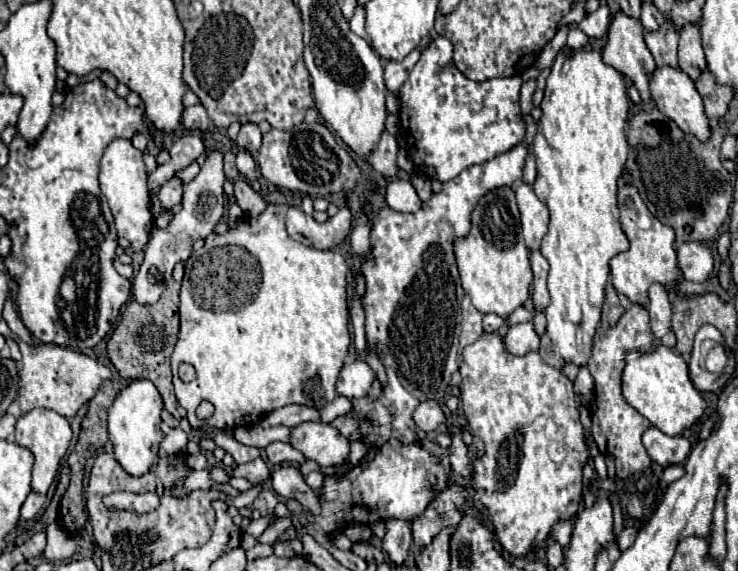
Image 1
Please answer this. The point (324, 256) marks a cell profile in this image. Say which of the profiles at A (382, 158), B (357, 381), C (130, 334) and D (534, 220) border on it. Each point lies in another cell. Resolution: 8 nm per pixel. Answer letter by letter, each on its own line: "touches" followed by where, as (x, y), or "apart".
A: apart
B: touches (338, 376)
C: touches (175, 344)
D: apart

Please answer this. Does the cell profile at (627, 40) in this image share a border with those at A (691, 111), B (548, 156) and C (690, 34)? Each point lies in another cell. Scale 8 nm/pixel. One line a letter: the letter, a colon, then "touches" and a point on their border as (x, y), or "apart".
A: touches (647, 82)
B: touches (613, 67)
C: apart

